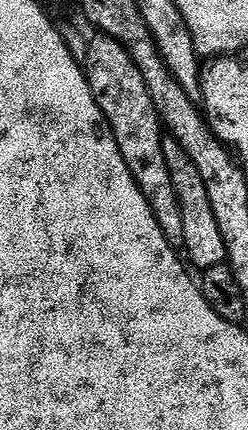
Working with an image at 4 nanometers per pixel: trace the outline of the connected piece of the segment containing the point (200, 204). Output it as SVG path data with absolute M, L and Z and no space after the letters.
M163 137L162 148L164 164L168 164L168 176L172 176L172 188L180 204L180 216L184 220L184 236L180 246L184 251L185 261L198 272L223 265L226 262L224 236L220 236L220 227L217 226L216 216L212 213L208 188L204 188L204 179L200 176L200 171L196 169L196 164L192 164L192 156L188 156L188 152L184 152L184 148L180 148L180 144L176 144L174 138Z

